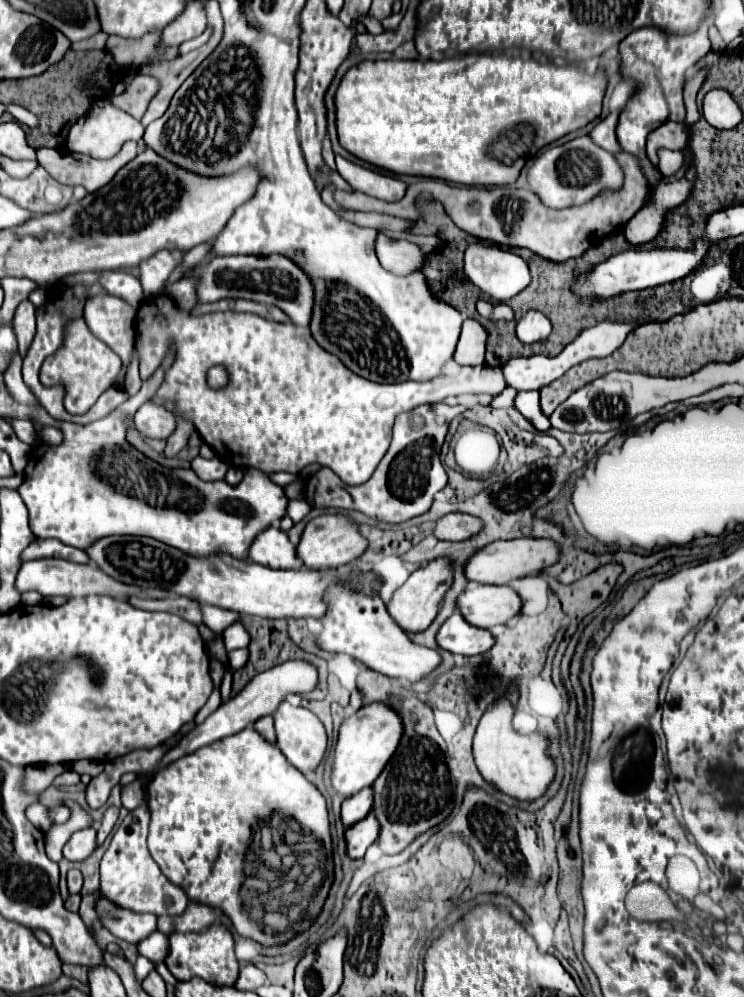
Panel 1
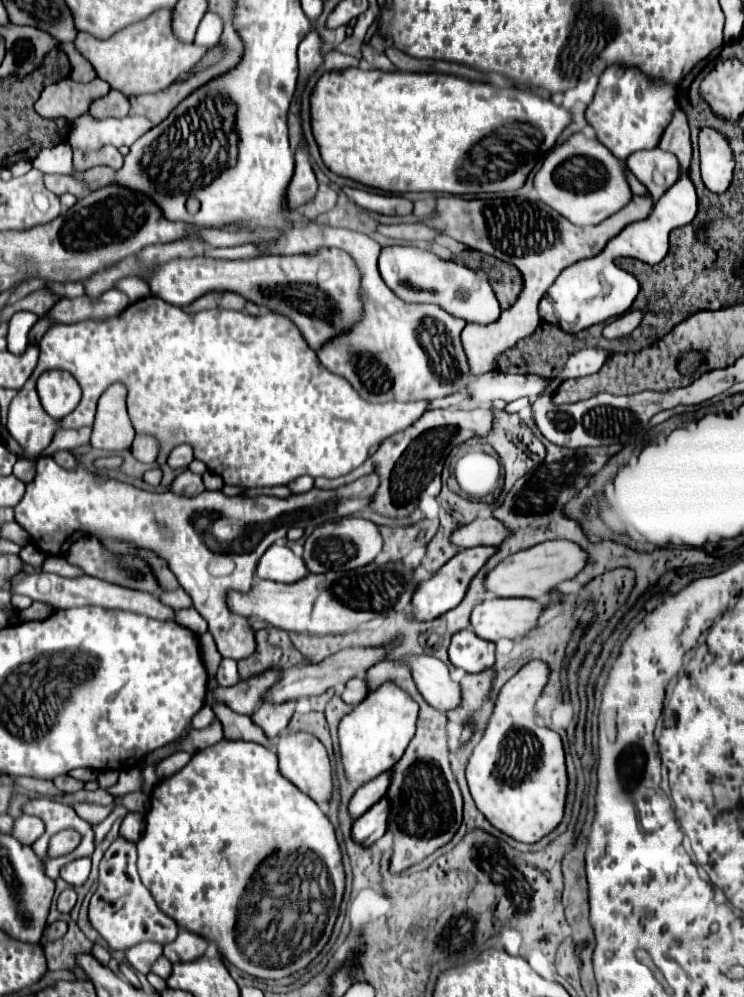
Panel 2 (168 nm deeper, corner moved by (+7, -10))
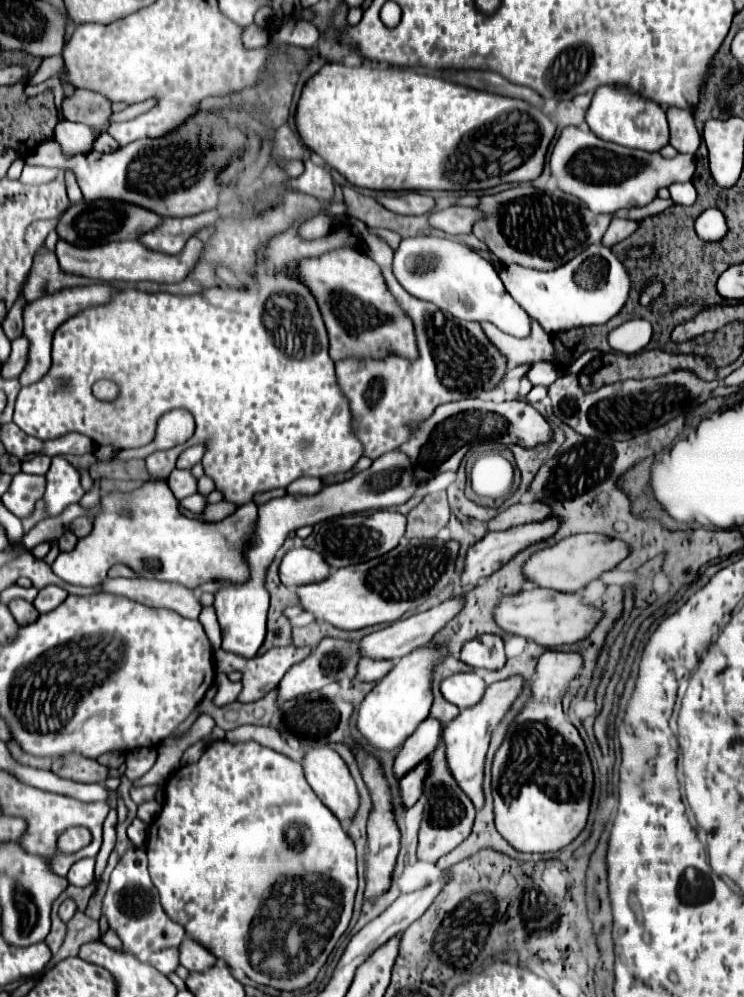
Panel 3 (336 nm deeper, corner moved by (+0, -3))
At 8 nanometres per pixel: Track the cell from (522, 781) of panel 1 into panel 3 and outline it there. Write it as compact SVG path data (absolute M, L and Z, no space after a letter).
M546 650L538 658L536 672L530 682L530 698L508 724L508 734L494 754L492 798L496 828L516 850L522 852L556 852L568 846L586 826L592 794L592 768L578 730L566 720L558 702L558 696L564 692L566 684L578 676L580 666L582 656L576 652Z

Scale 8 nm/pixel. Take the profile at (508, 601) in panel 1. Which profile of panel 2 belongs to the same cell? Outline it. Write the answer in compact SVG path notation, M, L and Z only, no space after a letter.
M491 597L473 609L471 625L479 637L493 643L503 637L519 639L535 629L541 611L535 599Z

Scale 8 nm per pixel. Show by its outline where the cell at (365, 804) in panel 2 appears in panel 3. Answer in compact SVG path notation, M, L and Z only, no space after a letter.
M426 718L416 728L416 732L404 742L402 750L396 754L394 766L392 766L394 776L402 778L406 772L416 768L424 758L428 758L434 752L436 744L440 740L440 734L442 734L440 722L434 718Z

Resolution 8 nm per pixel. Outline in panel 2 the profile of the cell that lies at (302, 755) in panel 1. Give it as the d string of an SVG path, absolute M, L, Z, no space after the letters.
M289 733L279 745L277 745L277 755L279 755L279 769L281 773L297 785L305 795L309 795L315 803L329 803L333 797L333 773L331 773L331 763L327 757L327 749L319 739L315 739L309 733Z

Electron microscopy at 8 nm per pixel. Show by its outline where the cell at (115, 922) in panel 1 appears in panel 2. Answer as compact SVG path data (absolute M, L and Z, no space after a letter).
M139 943L139 947L133 947L133 951L127 951L125 955L135 971L147 975L151 965L163 955L163 947L159 943Z

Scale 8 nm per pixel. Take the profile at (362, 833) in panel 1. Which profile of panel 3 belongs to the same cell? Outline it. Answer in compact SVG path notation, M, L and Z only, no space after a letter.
M424 760L418 768L414 768L412 772L408 772L400 780L400 794L402 794L404 808L412 808L418 802L418 798L422 794L422 782L424 782L426 772L428 772L428 762Z

